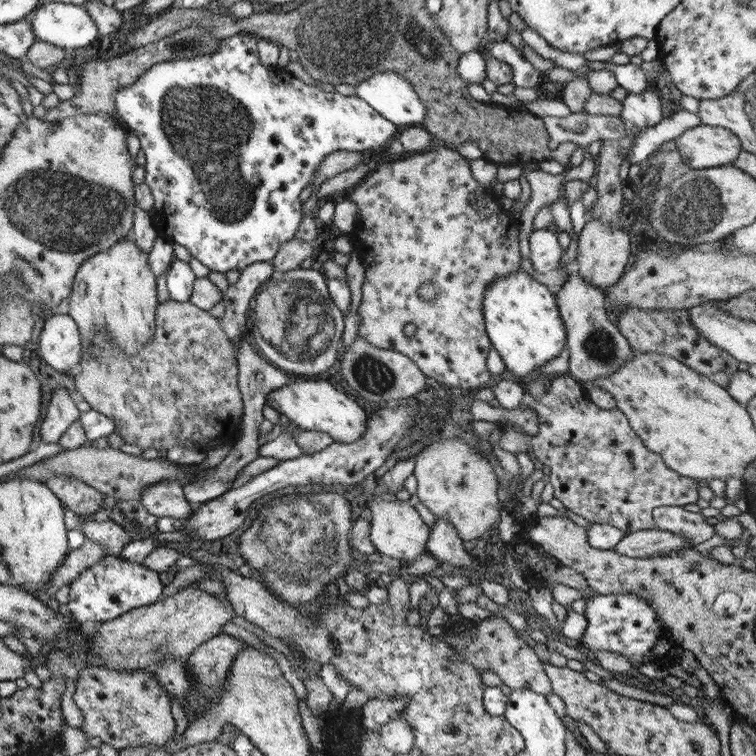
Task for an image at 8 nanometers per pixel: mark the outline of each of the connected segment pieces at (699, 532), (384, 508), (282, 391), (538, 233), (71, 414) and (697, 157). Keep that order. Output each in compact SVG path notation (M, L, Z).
M660 506L653 511L655 528L683 534L692 546L710 540L715 534L714 522L700 513L687 512L683 507Z
M375 497L368 502L366 509L367 519L371 525L371 541L375 550L386 556L403 560L406 565L414 558L420 558L420 555L427 550L430 529L422 521L415 506L412 506L409 500L404 502L393 497L388 497L386 500Z
M301 376L299 378L301 379L292 380L286 386L268 393L267 405L304 431L315 430L328 434L334 442L352 444L366 434L368 415L354 400L338 392L326 380L310 380L308 377Z
M534 229L529 236L529 245L534 270L544 274L558 268L564 250L557 239L557 233L548 229Z
M66 386L54 390L40 429L43 444L58 443L67 428L80 417L76 399L70 396Z
M706 124L685 130L675 141L676 151L690 169L730 165L743 150L740 139L731 130Z

